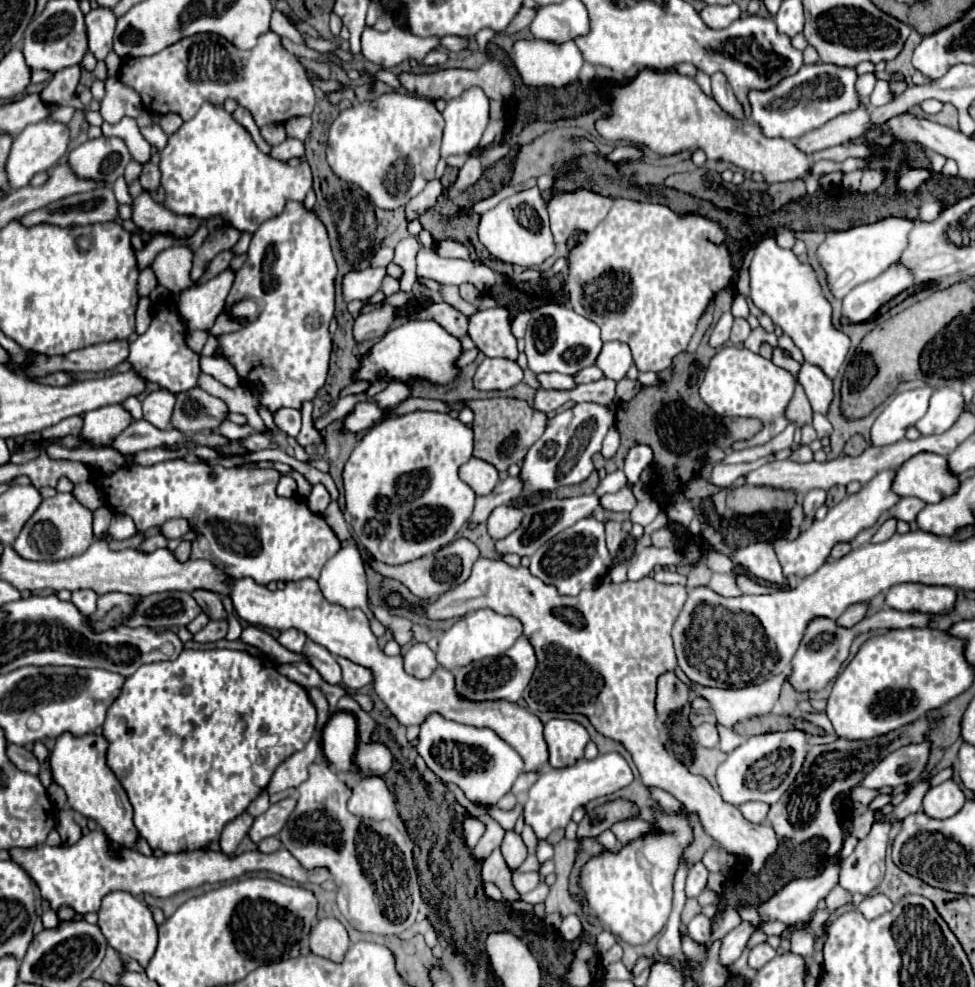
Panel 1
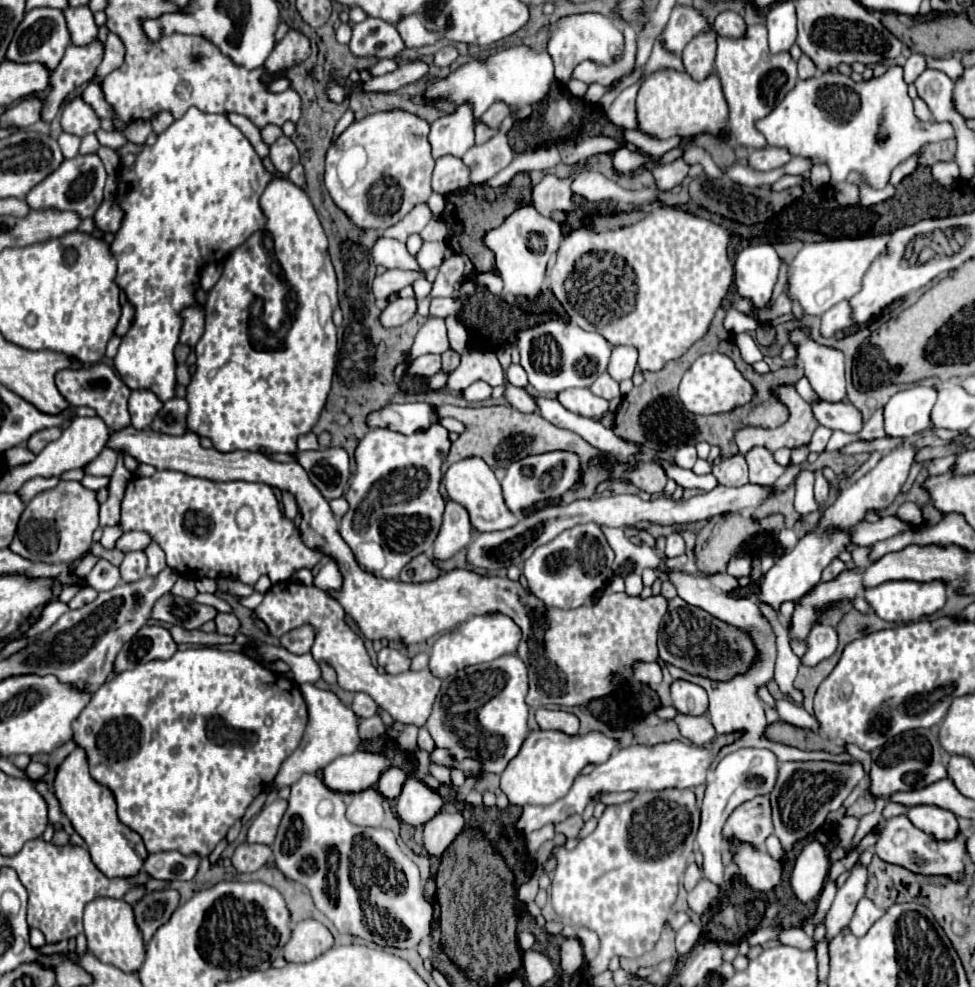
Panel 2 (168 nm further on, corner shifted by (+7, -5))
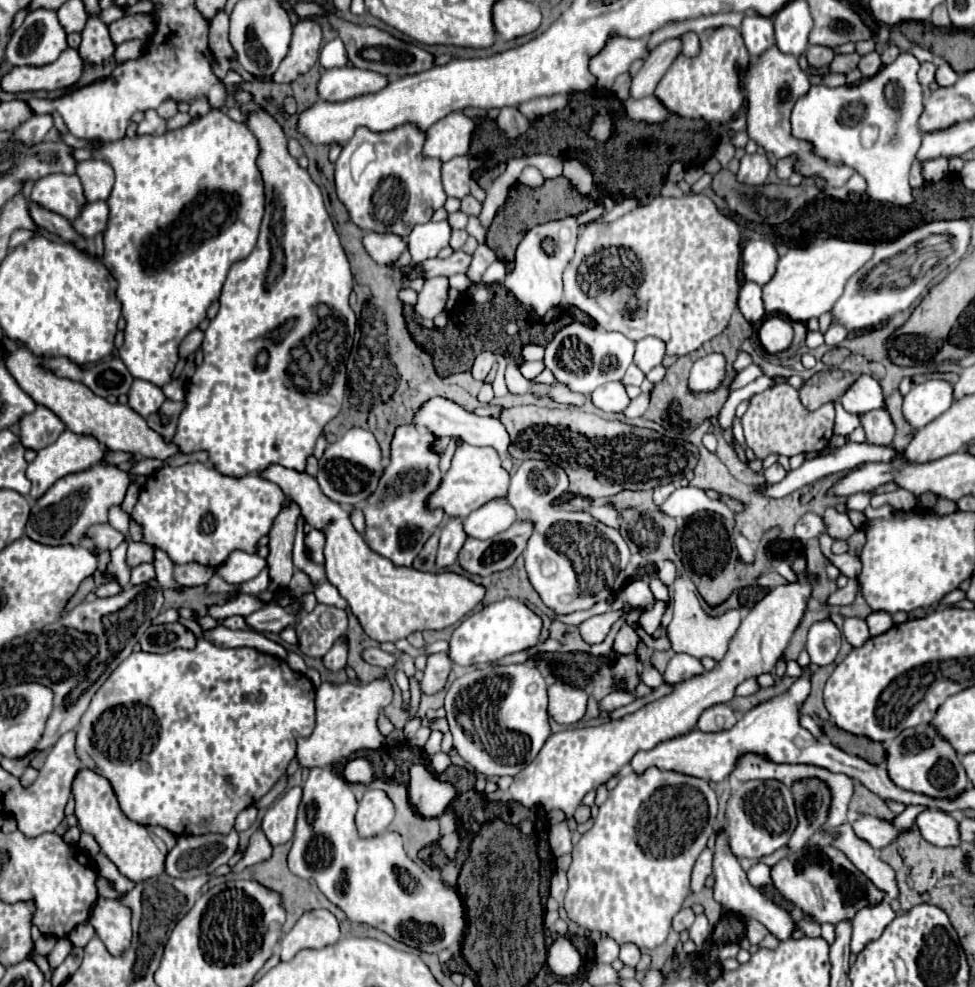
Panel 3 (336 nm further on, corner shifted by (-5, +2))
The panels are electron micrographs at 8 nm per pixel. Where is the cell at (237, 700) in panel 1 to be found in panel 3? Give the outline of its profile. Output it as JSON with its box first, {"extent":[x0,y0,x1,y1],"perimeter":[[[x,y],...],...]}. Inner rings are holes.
{"extent":[77,639,315,837],"perimeter":[[[199,639],[195,649],[173,649],[163,655],[145,653],[145,651],[131,653],[93,695],[89,709],[81,717],[77,729],[77,755],[85,767],[103,775],[113,785],[113,791],[119,799],[123,813],[135,823],[159,825],[171,831],[175,837],[209,835],[209,833],[227,835],[233,829],[237,815],[245,807],[259,801],[285,775],[289,761],[295,757],[297,739],[309,737],[313,733],[313,727],[315,727],[315,687],[303,673],[291,671],[283,659],[273,659],[273,655],[259,653],[249,647],[229,649],[229,647],[219,647],[207,639]]]}

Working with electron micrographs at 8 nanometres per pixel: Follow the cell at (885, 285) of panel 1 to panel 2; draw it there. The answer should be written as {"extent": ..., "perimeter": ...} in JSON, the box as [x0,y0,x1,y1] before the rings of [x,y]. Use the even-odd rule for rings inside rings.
{"extent":[821,300,851,338],"perimeter":[[[847,300],[839,302],[837,306],[833,306],[829,312],[825,312],[821,316],[821,336],[829,338],[833,336],[833,332],[843,330],[851,326],[851,308],[847,304]]]}

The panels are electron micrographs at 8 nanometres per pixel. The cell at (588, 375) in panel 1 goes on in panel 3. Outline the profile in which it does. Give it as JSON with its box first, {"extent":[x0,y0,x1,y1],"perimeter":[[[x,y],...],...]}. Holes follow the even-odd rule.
{"extent":[621,365,645,387],"perimeter":[[[631,365],[629,369],[627,369],[627,373],[623,375],[623,379],[621,379],[621,383],[627,387],[627,385],[641,385],[641,381],[645,379],[645,375],[639,371],[639,367],[637,365]]]}

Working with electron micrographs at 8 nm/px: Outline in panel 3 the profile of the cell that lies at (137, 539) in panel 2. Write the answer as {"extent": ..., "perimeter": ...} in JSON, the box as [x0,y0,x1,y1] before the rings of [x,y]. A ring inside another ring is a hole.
{"extent":[89,525,127,551],"perimeter":[[[97,525],[97,527],[89,529],[89,539],[91,539],[95,549],[111,551],[111,549],[119,547],[127,539],[127,535],[123,535],[121,531],[113,529],[111,525]]]}

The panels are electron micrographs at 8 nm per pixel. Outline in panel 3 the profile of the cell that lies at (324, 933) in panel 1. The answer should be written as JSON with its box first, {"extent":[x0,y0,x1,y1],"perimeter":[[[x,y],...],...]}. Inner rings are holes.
{"extent":[281,909,339,961],"perimeter":[[[327,909],[301,915],[281,941],[281,961],[291,961],[303,949],[323,949],[339,941],[339,923]]]}

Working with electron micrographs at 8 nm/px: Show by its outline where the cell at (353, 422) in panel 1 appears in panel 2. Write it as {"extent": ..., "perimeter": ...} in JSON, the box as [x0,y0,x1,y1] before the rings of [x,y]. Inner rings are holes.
{"extent":[369,402,439,434],"perimeter":[[[427,402],[409,404],[389,404],[379,412],[369,414],[369,424],[373,428],[389,428],[401,434],[413,434],[417,430],[429,430],[429,426],[439,424],[437,406]]]}

